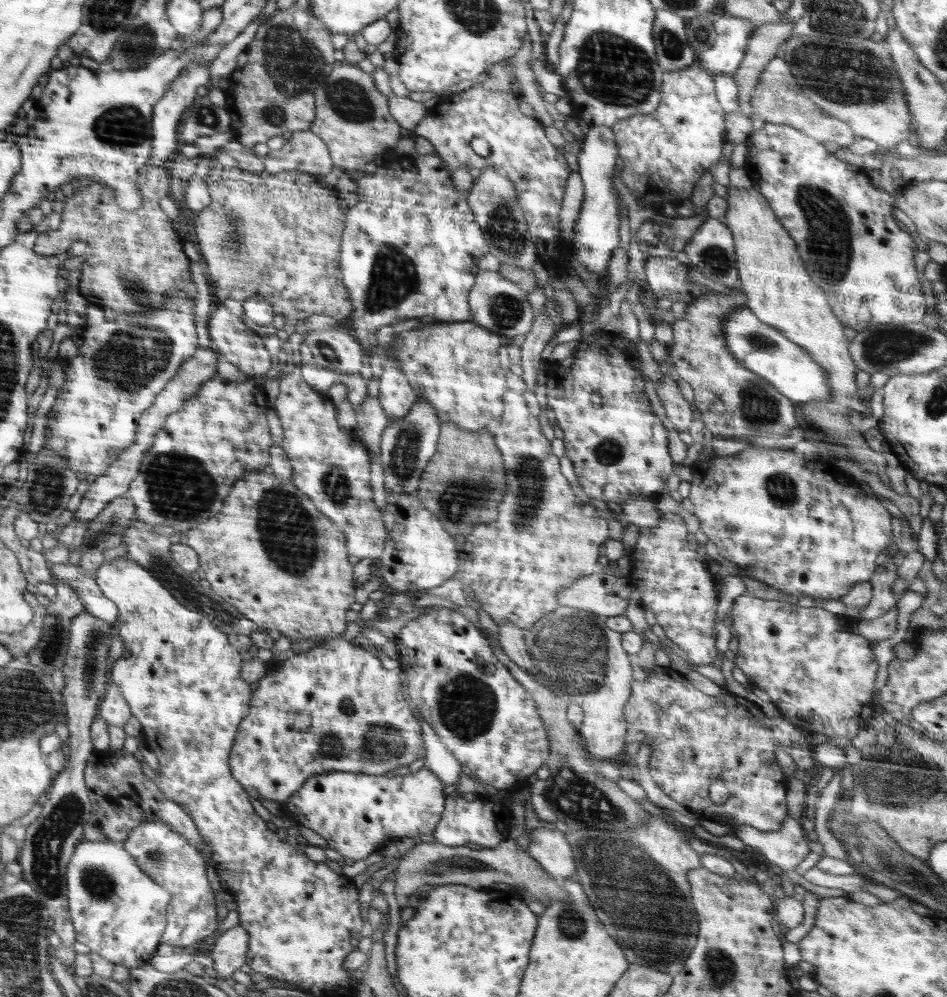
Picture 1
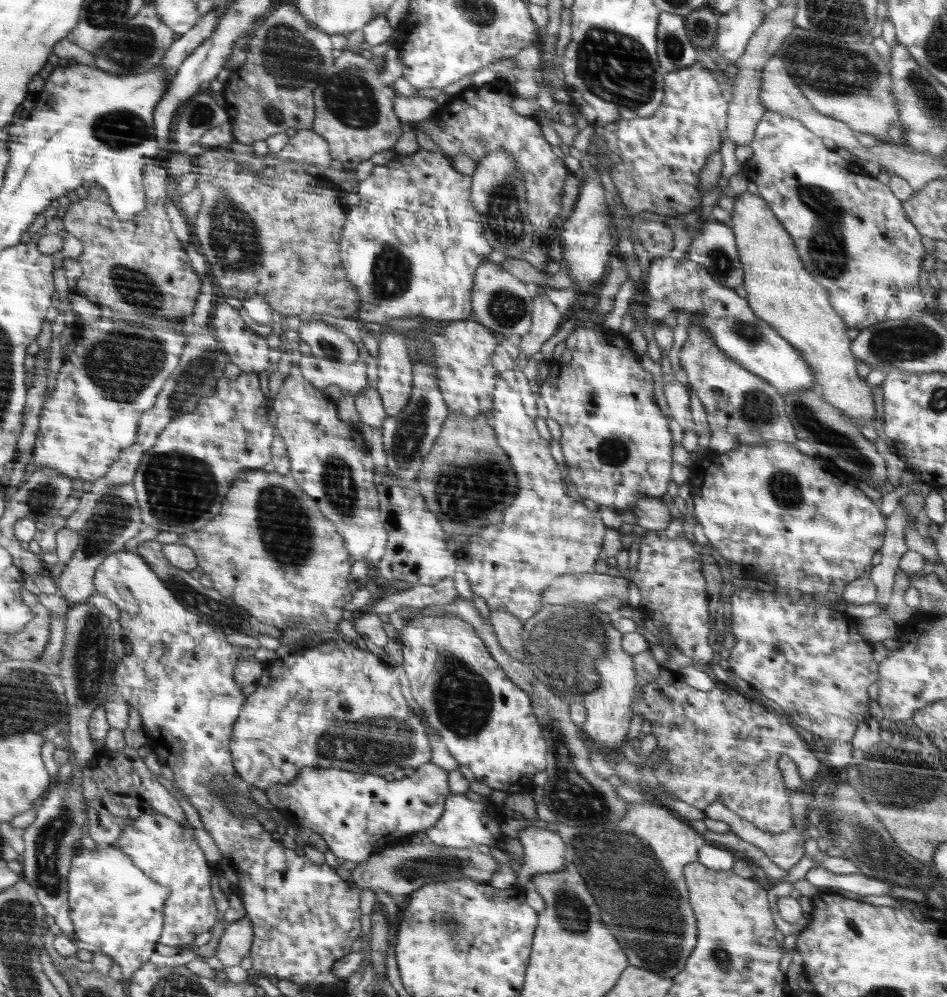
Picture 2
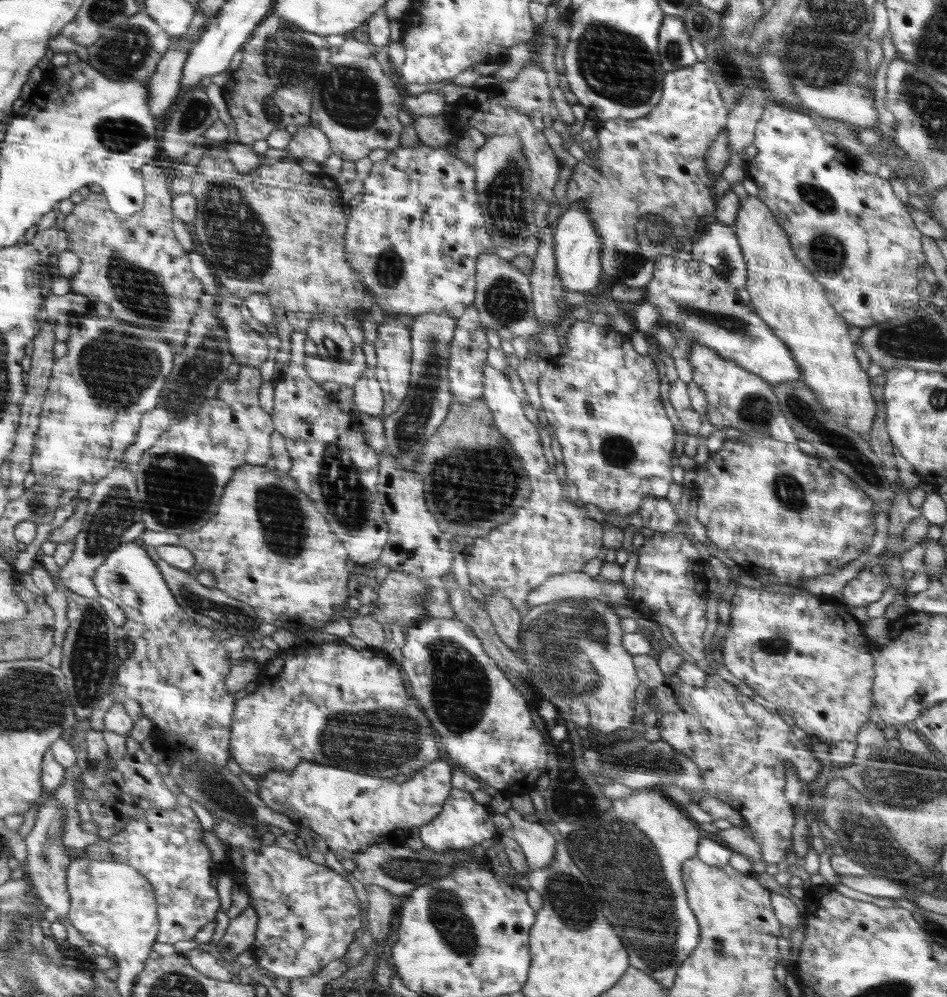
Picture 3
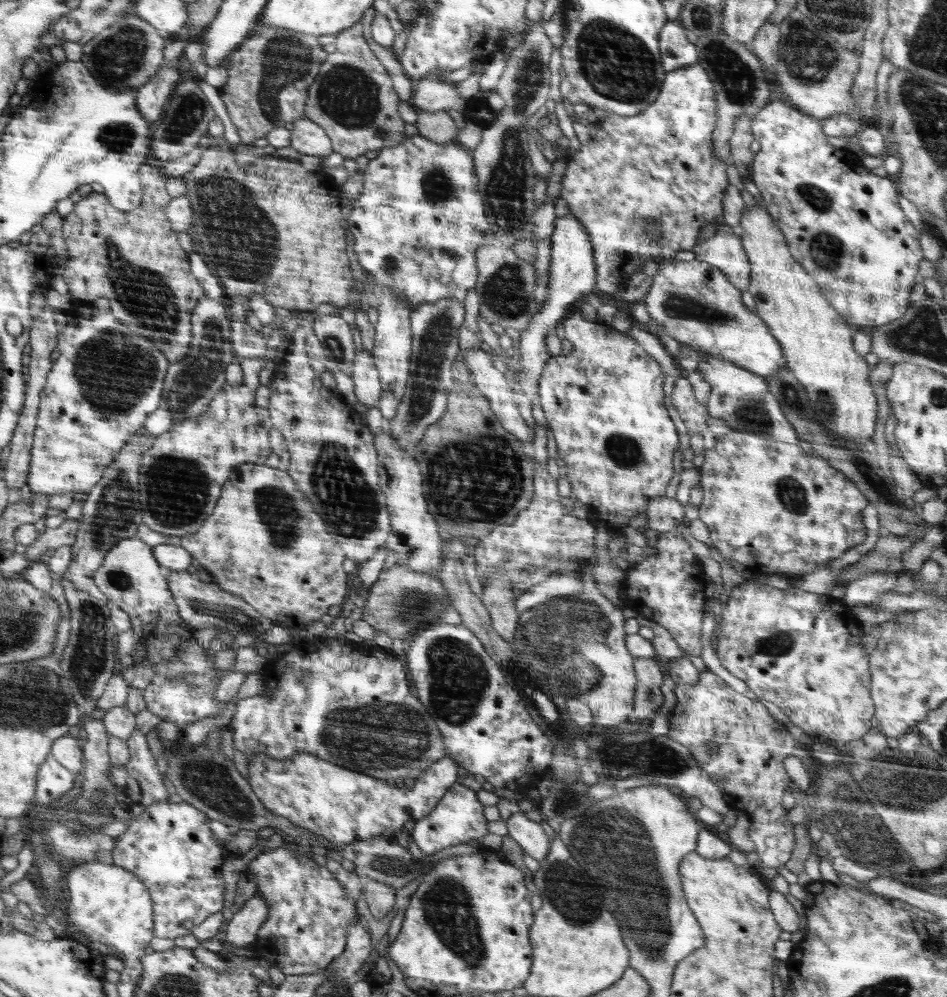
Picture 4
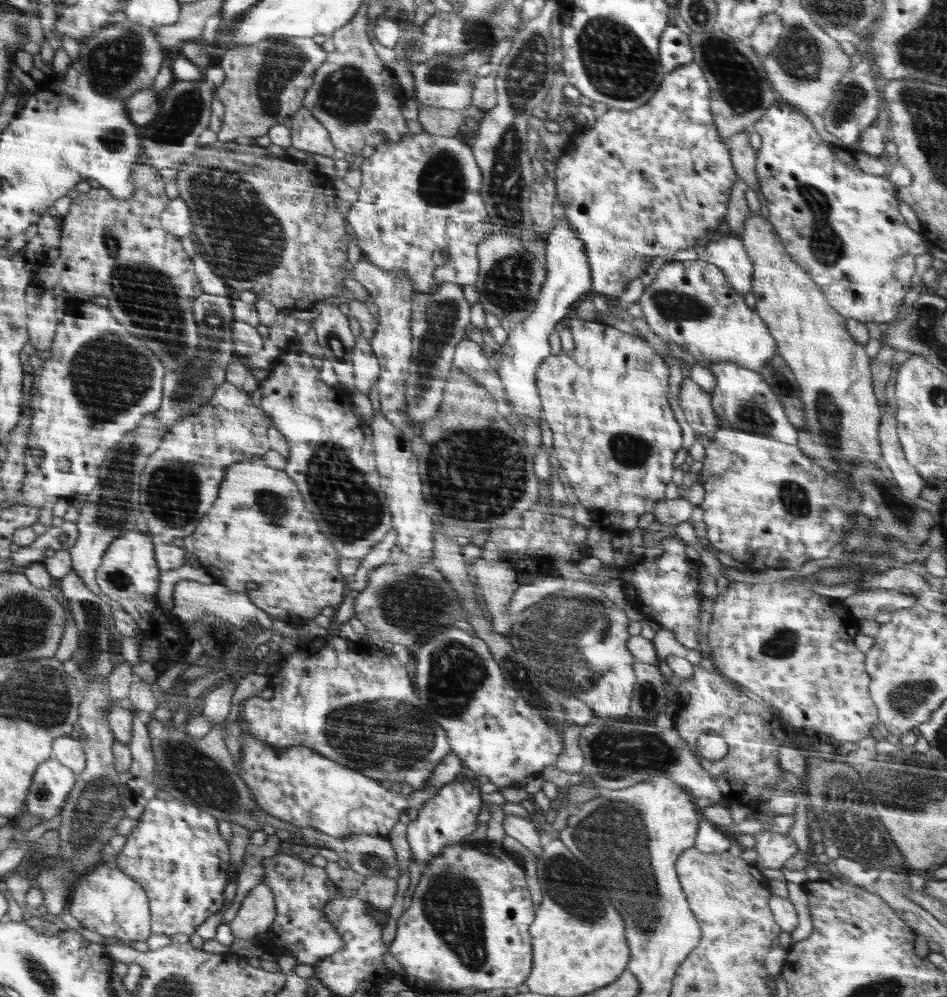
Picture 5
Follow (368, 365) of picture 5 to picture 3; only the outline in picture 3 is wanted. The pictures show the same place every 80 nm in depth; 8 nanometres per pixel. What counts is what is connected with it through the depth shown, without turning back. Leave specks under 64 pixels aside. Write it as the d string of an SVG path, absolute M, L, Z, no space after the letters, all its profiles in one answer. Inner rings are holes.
M365 367L353 386L353 399L357 410L370 416L383 415L383 392L375 371Z

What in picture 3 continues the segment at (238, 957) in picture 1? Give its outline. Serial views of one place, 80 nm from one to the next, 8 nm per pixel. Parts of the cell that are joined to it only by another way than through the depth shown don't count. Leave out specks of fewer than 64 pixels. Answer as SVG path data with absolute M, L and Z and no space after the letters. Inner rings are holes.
M251 904L237 918L230 920L222 940L217 944L220 956L226 961L235 961L238 955L251 950L256 941L258 912Z

